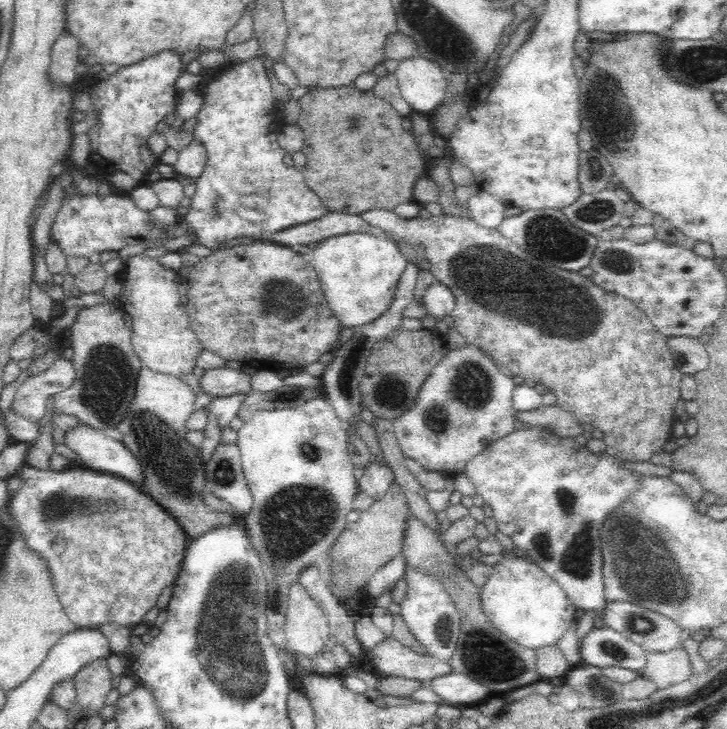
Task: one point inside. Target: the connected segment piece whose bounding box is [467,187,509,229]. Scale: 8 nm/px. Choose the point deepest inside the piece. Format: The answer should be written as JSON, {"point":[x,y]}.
{"point":[488,211]}

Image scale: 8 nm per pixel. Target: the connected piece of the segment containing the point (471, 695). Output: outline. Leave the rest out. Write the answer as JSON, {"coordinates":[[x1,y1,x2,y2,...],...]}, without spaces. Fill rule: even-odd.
{"coordinates":[[450,673,430,681,432,691,447,705,470,704,475,706,480,700,490,696,488,687,469,676]]}

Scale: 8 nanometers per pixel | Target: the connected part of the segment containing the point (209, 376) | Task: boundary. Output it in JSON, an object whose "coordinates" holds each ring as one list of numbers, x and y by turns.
{"coordinates":[[229,367,208,368,198,377,206,393,218,396,232,396,251,392,250,375]]}

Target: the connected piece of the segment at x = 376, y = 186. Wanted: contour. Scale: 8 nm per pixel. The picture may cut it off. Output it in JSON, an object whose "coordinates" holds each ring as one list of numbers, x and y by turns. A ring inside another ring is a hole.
{"coordinates":[[344,85,309,89,299,98,299,105,296,124,305,133,301,151,306,155,306,164,302,171,306,184,322,199,329,212,362,215,372,208,393,211,399,204,413,200,413,186,424,172,427,157,418,148,412,132,402,128,403,117,389,102,376,97,372,89,360,90,354,85]]}

